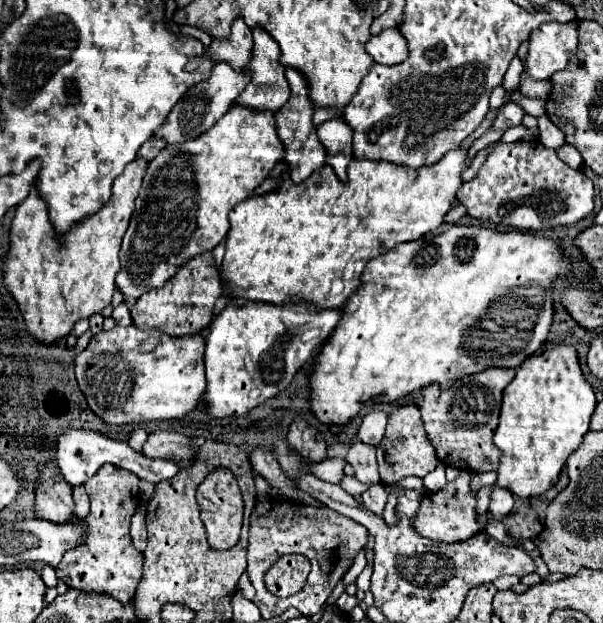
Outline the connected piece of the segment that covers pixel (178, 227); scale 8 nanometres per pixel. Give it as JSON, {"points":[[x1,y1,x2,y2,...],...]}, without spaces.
{"points":[[233,105,221,121,217,121,209,131,195,139,183,143,171,143,159,151,151,161,143,187,139,189,137,207,131,217,129,229,123,237,121,247,121,271,117,273,117,287,125,297,141,297,153,287,161,287,171,279,181,265,199,253,213,251,217,243,229,233,229,213,233,207,247,199,247,195,263,183,263,179,275,169,275,165,285,155,285,147,277,137,275,117,269,111,253,111,245,105]]}

